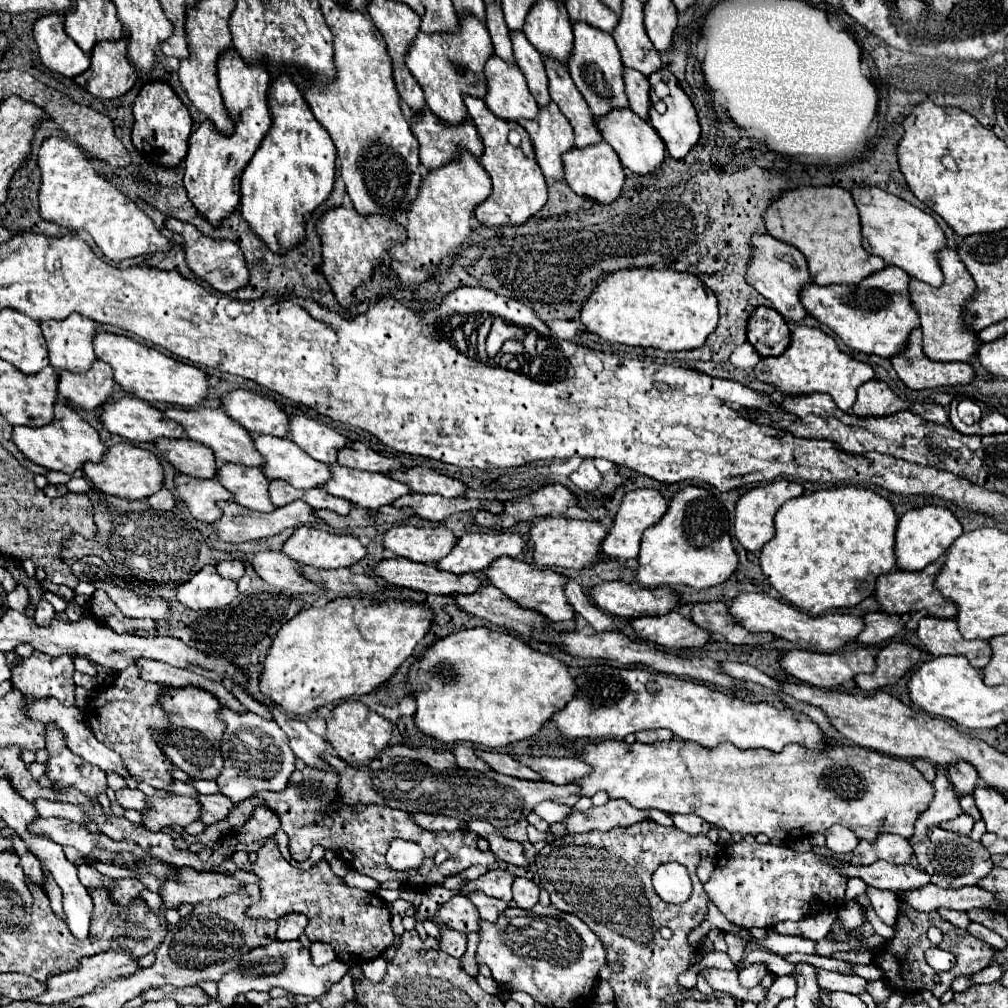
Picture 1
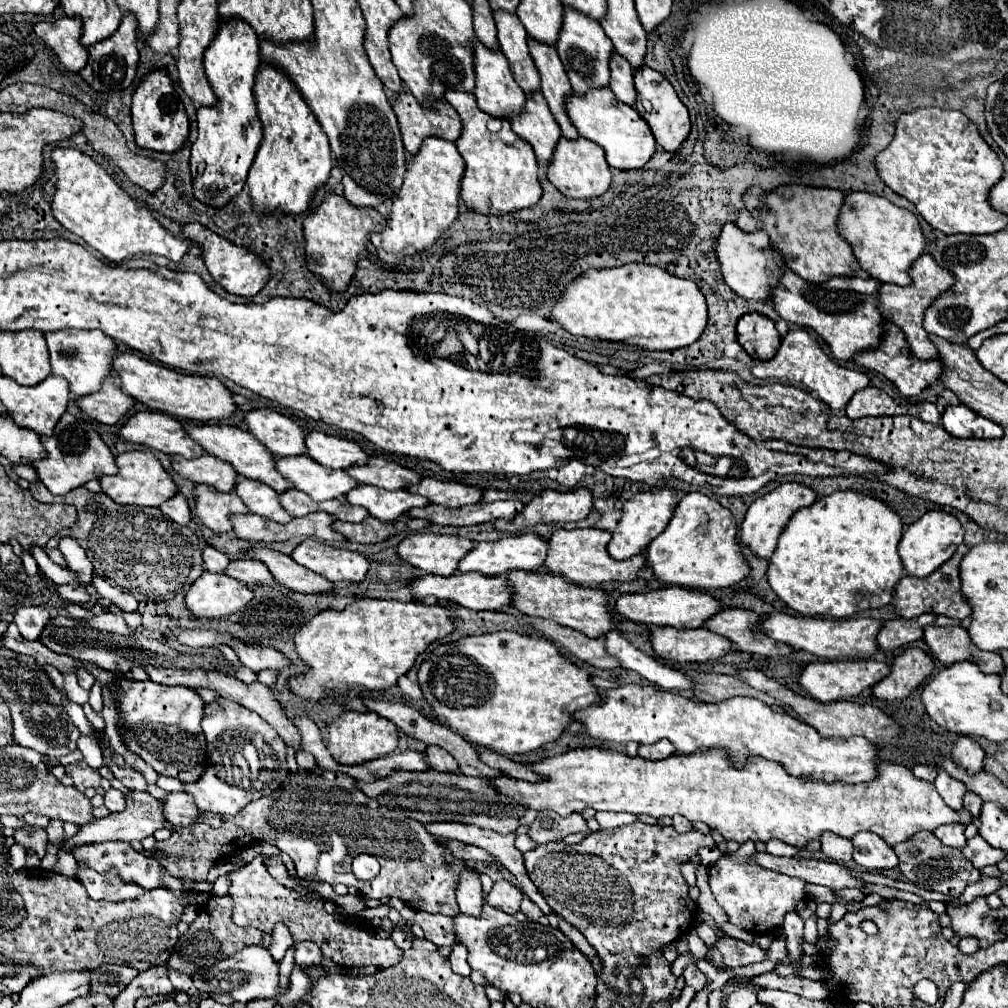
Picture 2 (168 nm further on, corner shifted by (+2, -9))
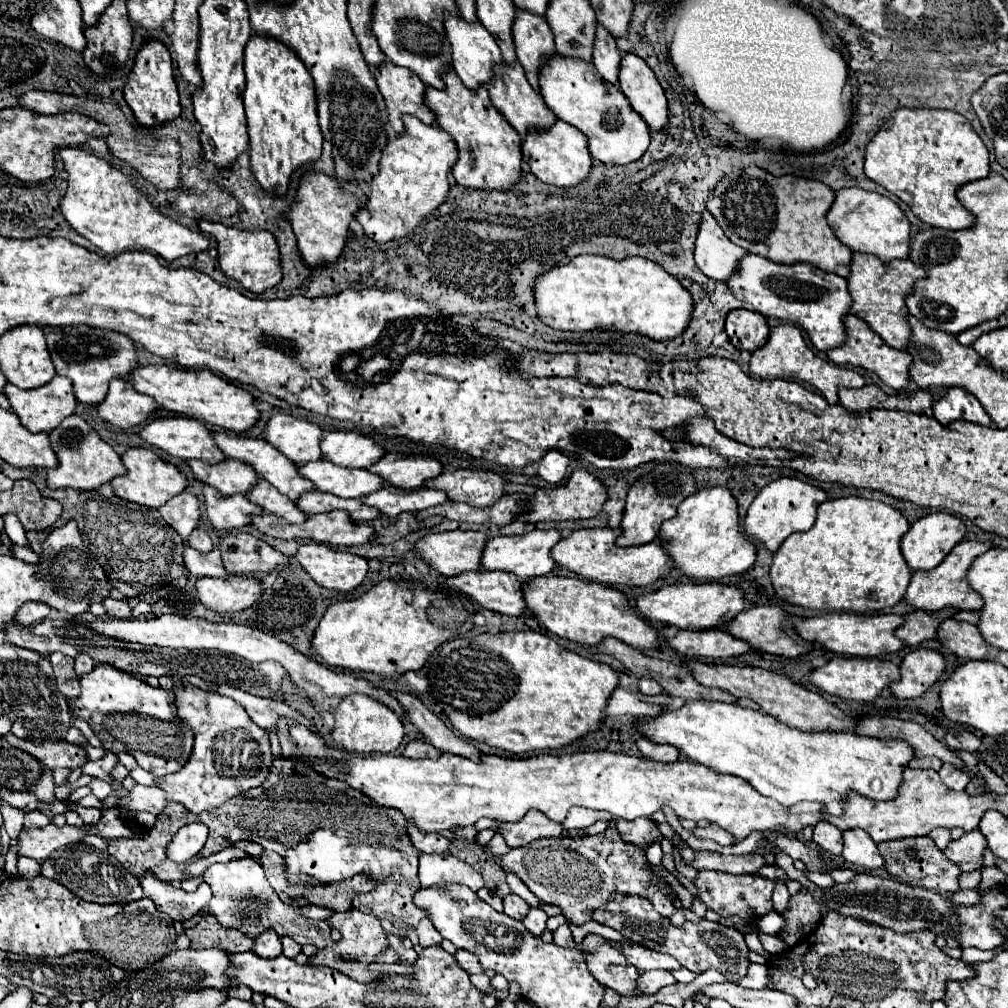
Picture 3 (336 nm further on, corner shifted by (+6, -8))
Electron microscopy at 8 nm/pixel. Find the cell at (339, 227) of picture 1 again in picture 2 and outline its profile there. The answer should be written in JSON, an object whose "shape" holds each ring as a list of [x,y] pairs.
{"shape":[[[329,194],[323,204],[303,222],[305,232],[305,254],[309,270],[329,286],[331,292],[345,292],[353,274],[357,270],[357,260],[361,250],[367,248],[369,236],[373,232],[381,232],[387,220],[375,208],[357,208],[347,202],[343,196]]]}

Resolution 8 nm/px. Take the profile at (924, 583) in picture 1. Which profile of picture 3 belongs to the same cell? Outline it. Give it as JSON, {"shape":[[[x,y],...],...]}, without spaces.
{"shape":[[[963,539],[959,545],[955,545],[955,549],[935,569],[931,569],[931,571],[915,571],[913,573],[911,583],[907,587],[907,593],[905,593],[905,601],[909,605],[913,605],[915,609],[923,609],[923,611],[939,611],[943,607],[981,611],[983,599],[971,589],[971,585],[967,581],[967,571],[971,567],[971,563],[975,561],[975,557],[983,555],[991,547],[993,547],[991,543]]]}

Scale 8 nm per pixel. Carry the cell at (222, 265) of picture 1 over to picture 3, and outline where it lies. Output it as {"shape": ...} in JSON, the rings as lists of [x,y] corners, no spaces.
{"shape":[[[201,221],[201,231],[217,239],[219,265],[227,277],[239,281],[251,293],[263,293],[265,289],[279,285],[283,277],[281,261],[279,261],[279,247],[277,247],[275,237],[269,231],[263,231],[263,229],[261,231],[241,231],[235,227],[225,227],[221,223],[209,223],[209,221]]]}

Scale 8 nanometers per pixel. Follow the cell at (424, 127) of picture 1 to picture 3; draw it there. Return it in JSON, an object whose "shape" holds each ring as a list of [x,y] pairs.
{"shape":[[[383,61],[379,67],[375,67],[375,81],[385,99],[389,123],[397,133],[403,131],[401,115],[413,115],[427,125],[435,123],[435,113],[423,105],[425,85],[419,81],[419,77],[415,77],[415,73],[411,73],[411,69]]]}

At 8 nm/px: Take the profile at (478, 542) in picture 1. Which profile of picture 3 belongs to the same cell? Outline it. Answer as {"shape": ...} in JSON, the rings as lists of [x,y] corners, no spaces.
{"shape":[[[549,529],[549,531],[531,531],[525,535],[509,535],[509,537],[493,537],[487,541],[485,551],[483,551],[483,567],[489,571],[511,571],[515,573],[519,579],[527,581],[527,579],[535,579],[539,575],[547,575],[551,573],[557,563],[551,557],[551,549],[553,545],[561,541],[561,533],[557,529]]]}

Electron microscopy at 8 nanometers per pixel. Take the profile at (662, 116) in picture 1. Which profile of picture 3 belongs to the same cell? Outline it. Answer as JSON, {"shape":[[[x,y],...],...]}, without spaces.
{"shape":[[[627,53],[621,59],[617,83],[629,99],[631,107],[641,113],[641,117],[653,131],[661,131],[667,127],[669,111],[665,93],[655,73],[647,67],[647,63],[641,57]]]}

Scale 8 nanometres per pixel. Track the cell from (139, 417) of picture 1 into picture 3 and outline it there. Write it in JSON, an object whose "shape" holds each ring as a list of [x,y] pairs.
{"shape":[[[165,417],[155,419],[143,427],[139,433],[147,443],[163,449],[165,453],[181,459],[199,459],[205,463],[221,463],[227,461],[215,439],[211,437],[211,429],[197,419],[187,417]]]}

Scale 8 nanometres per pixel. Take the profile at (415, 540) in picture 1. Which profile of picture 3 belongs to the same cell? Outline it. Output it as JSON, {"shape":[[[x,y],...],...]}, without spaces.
{"shape":[[[457,529],[423,537],[417,543],[417,551],[441,575],[455,577],[465,571],[481,569],[481,553],[485,543],[487,543],[485,533]]]}

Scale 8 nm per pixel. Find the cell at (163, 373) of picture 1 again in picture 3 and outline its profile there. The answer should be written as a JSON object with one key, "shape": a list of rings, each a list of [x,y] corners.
{"shape":[[[147,365],[147,367],[137,367],[129,375],[129,381],[139,393],[153,397],[167,411],[205,421],[209,425],[217,425],[227,431],[245,433],[261,417],[259,409],[255,407],[255,397],[249,391],[227,379],[221,379],[209,369],[195,371],[195,369],[175,369],[175,367],[169,369],[167,365]]]}

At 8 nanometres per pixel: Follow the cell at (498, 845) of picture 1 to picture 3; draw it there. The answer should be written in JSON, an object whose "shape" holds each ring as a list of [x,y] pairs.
{"shape":[[[409,823],[407,835],[421,853],[449,853],[449,839],[439,833],[421,833],[413,823]]]}

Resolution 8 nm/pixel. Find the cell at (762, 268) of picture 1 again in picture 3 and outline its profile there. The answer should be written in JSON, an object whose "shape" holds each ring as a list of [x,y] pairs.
{"shape":[[[707,209],[701,213],[701,223],[697,231],[695,241],[695,263],[697,267],[711,279],[727,281],[735,269],[739,259],[747,251],[739,245],[731,243],[723,229],[717,225],[717,221],[707,213]]]}

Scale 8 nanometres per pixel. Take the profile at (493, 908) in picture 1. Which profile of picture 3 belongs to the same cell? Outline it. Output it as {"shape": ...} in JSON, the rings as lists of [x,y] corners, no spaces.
{"shape":[[[419,855],[419,881],[421,887],[435,887],[437,883],[461,883],[471,891],[479,891],[483,887],[483,877],[473,871],[471,865],[459,861],[453,855]]]}

